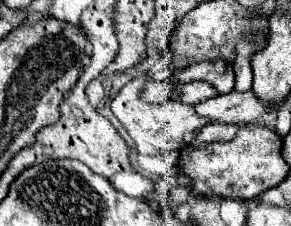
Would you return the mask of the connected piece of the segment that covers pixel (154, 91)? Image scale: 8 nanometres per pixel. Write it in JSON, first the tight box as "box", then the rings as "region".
{"box":[140,82,180,102],"region":[[[150,82],[142,88],[140,98],[144,102],[164,102],[168,98],[168,90],[176,90],[180,92],[172,82]]]}

